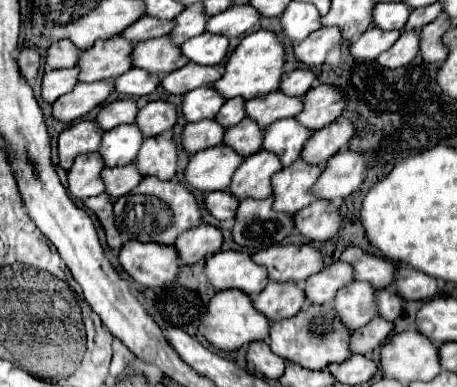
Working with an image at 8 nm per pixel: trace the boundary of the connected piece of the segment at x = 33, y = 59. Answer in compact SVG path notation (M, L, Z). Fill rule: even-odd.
M31 47L31 49L21 49L19 57L17 57L17 63L19 63L19 69L21 73L25 75L25 81L31 81L37 77L39 73L39 63L41 63L41 53L39 49Z

